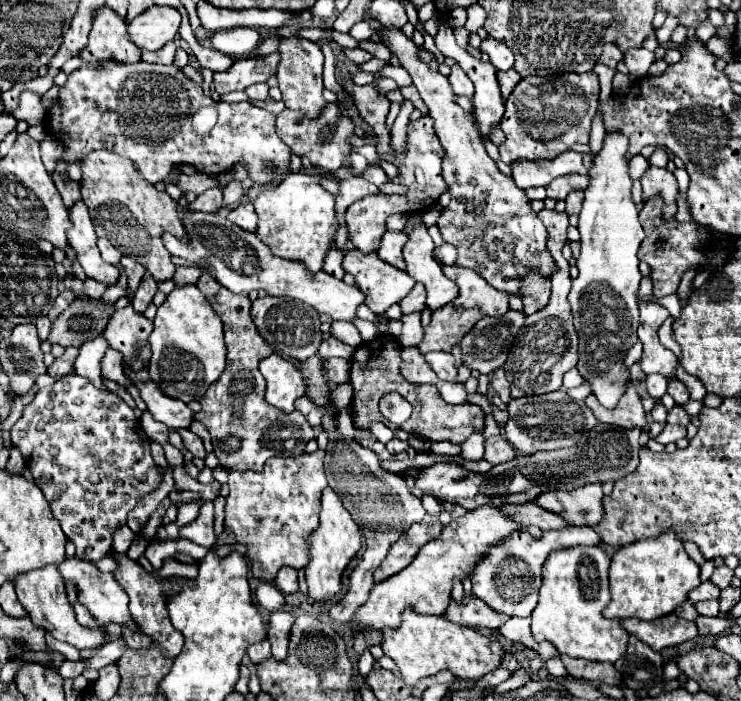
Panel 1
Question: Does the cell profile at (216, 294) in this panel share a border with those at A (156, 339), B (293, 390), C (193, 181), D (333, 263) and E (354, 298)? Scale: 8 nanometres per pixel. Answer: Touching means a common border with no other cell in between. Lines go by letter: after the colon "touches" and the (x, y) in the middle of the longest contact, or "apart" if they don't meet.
A: touches (223, 337)
B: touches (265, 387)
C: apart
D: apart
E: touches (222, 284)

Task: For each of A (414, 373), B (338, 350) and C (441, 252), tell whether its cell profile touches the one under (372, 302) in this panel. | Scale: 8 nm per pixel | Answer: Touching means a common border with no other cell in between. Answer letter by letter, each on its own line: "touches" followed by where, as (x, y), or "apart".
A: apart
B: apart
C: apart

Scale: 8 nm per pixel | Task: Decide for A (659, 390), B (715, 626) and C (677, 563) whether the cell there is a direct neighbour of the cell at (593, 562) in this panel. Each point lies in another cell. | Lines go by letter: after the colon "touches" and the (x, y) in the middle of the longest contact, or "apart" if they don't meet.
A: apart
B: apart
C: touches (610, 595)

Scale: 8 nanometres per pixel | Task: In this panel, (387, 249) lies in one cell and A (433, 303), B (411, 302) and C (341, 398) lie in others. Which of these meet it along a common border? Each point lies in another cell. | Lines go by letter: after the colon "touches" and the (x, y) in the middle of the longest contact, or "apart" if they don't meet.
A: touches (402, 253)
B: apart
C: apart

